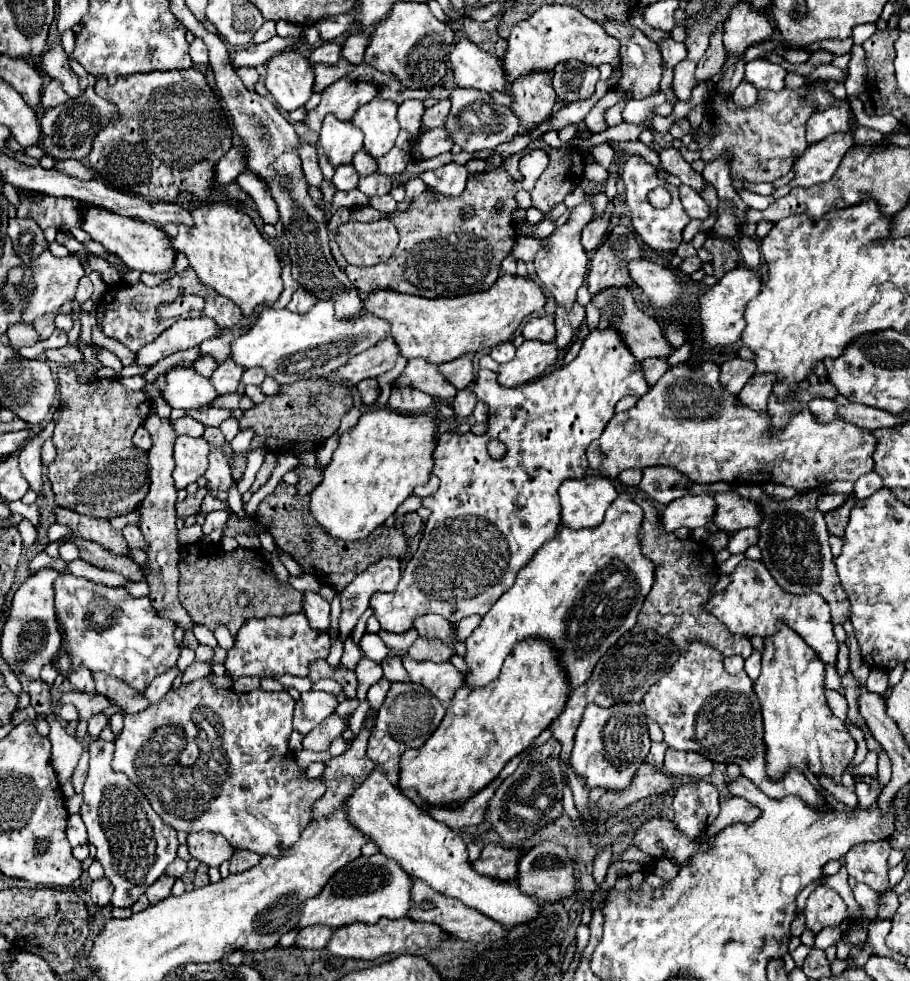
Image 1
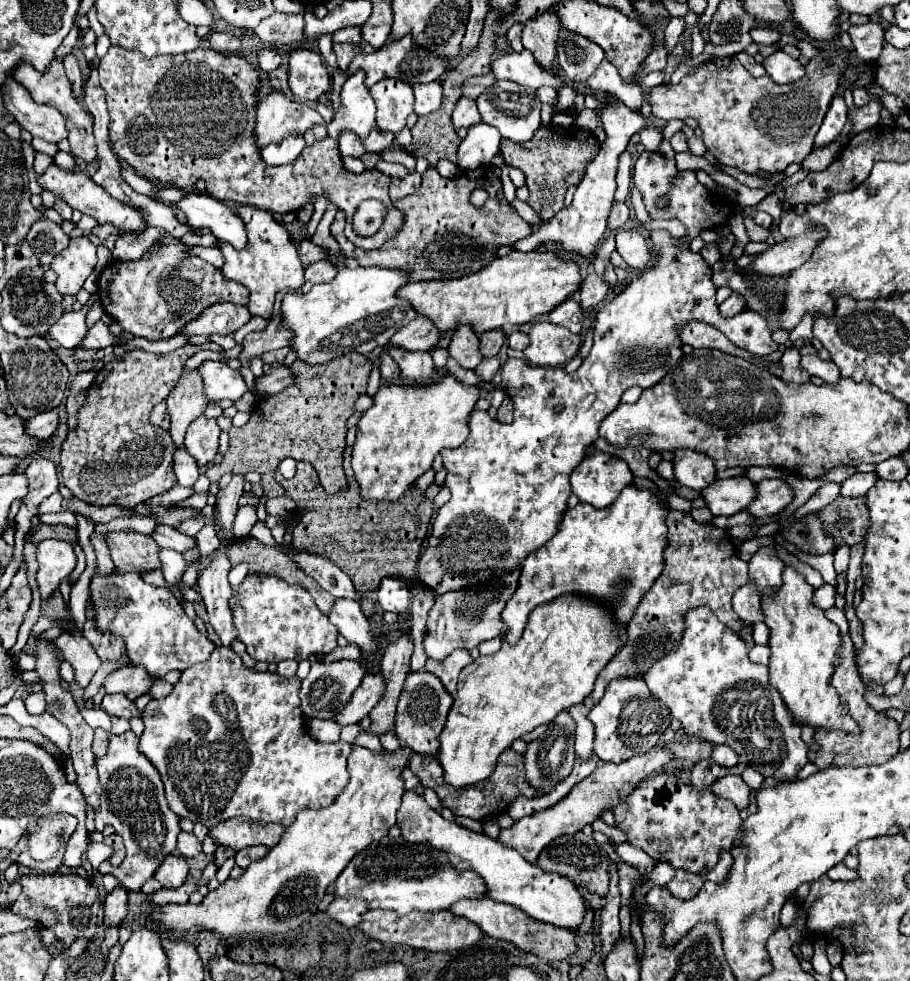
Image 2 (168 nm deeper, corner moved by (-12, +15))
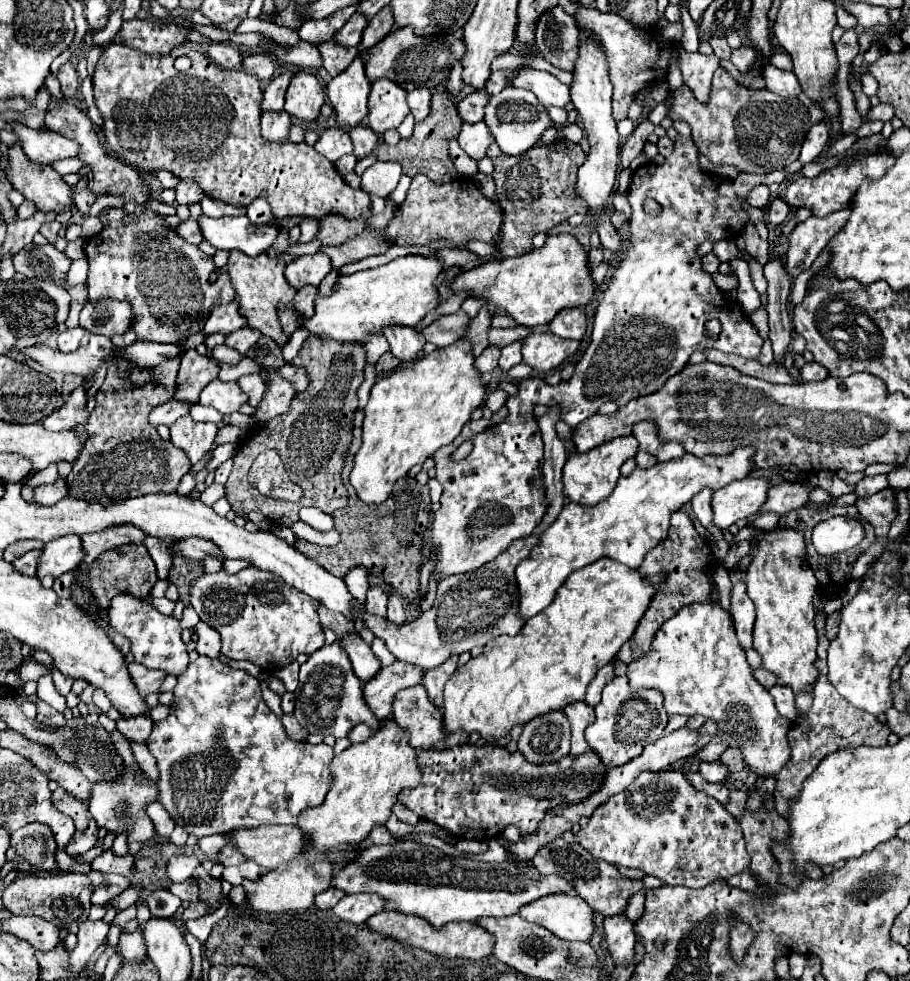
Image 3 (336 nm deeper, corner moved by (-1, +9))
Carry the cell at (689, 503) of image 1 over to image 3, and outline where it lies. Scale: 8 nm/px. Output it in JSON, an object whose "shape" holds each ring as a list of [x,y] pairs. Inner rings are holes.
{"shape":[[[745,477],[741,481],[729,483],[729,487],[719,489],[713,493],[711,503],[715,513],[713,523],[719,529],[727,529],[739,519],[745,521],[751,515],[757,515],[767,499],[769,487],[773,487],[773,483],[767,477]]]}

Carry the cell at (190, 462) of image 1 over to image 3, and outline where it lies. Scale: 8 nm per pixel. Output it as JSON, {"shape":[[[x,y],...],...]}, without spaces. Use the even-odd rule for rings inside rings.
{"shape":[[[191,415],[177,419],[171,427],[171,443],[187,453],[191,463],[197,463],[215,443],[217,425],[215,423],[197,423]]]}

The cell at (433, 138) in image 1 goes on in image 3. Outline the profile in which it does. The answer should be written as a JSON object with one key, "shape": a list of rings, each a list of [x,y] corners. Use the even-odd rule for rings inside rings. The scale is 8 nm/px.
{"shape":[[[475,91],[471,95],[467,95],[459,105],[459,117],[467,123],[477,123],[483,119],[485,115],[485,103],[489,103],[489,95],[485,91]]]}

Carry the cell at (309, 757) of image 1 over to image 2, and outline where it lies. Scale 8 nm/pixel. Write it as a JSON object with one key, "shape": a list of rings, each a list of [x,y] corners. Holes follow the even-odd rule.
{"shape":[[[352,745],[350,757],[348,757],[350,781],[332,805],[324,809],[316,809],[316,811],[312,809],[300,811],[296,815],[296,821],[284,831],[282,839],[272,849],[268,849],[264,859],[252,861],[238,879],[228,877],[218,889],[204,895],[200,905],[194,905],[194,903],[158,905],[152,909],[148,919],[162,929],[164,941],[190,941],[200,931],[212,931],[212,933],[220,933],[222,937],[230,941],[240,941],[242,937],[248,937],[248,935],[262,937],[268,933],[286,933],[300,927],[300,923],[304,923],[316,913],[318,903],[322,901],[326,893],[326,887],[330,887],[336,881],[336,877],[342,873],[348,861],[358,851],[366,849],[372,841],[386,837],[388,829],[396,823],[396,813],[400,809],[400,799],[404,793],[404,781],[400,779],[400,771],[402,767],[408,765],[408,757],[410,757],[408,747],[402,747],[396,753],[388,753],[388,751],[374,753],[370,749]]]}

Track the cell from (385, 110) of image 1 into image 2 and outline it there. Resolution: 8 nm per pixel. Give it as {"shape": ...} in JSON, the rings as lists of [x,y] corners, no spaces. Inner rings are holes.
{"shape":[[[384,79],[370,87],[370,93],[376,101],[378,113],[376,113],[376,125],[382,131],[398,133],[406,127],[408,115],[414,111],[414,95],[412,87],[404,81],[396,79]]]}

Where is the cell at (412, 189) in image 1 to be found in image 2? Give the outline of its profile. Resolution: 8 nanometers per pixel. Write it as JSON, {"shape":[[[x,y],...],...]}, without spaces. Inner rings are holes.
{"shape":[[[397,146],[390,147],[390,149],[384,151],[381,156],[384,161],[404,165],[409,173],[413,173],[415,171],[416,161],[414,157]]]}

